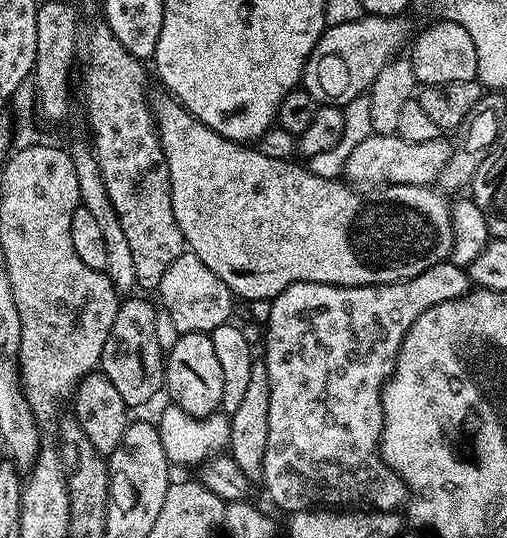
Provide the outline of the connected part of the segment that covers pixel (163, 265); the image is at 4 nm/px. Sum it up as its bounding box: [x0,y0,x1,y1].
[83,22,185,290]

